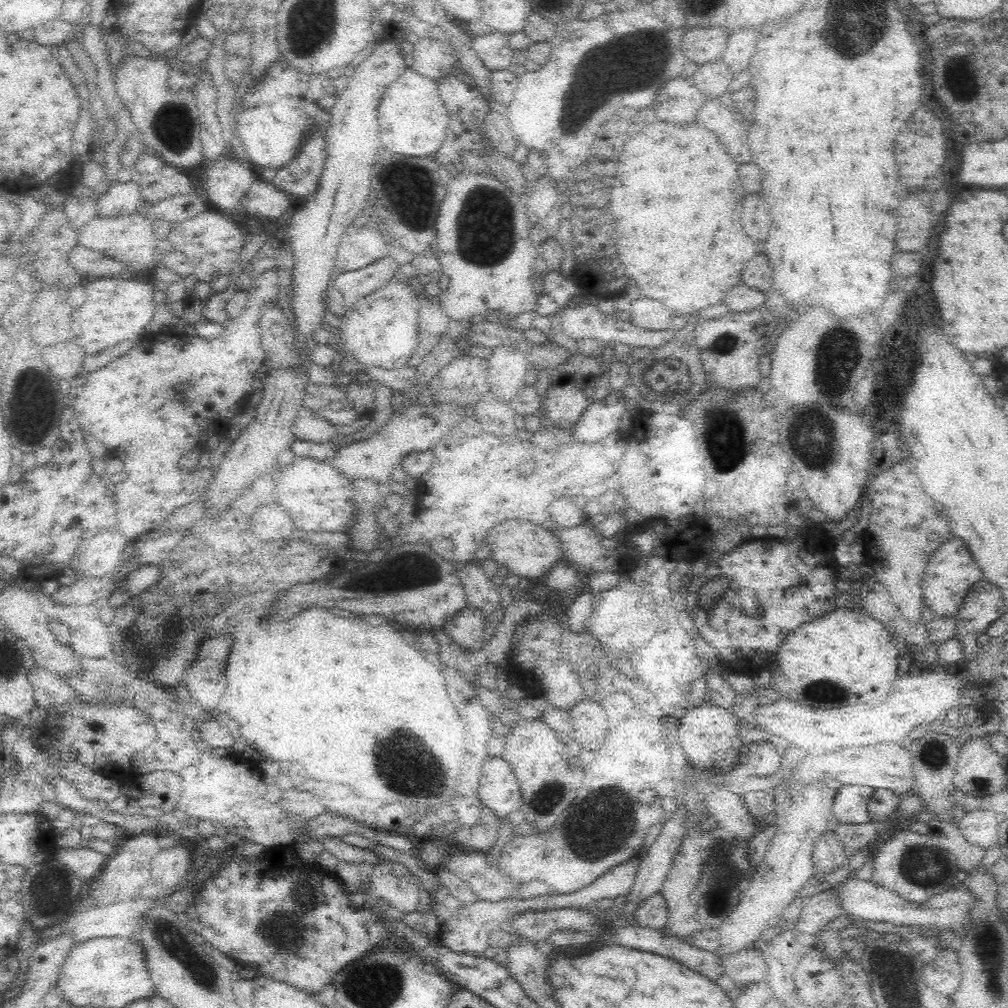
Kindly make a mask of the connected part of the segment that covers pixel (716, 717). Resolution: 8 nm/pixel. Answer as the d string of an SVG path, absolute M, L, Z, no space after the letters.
M703 703L689 709L679 721L677 728L677 749L703 770L714 771L722 769L727 773L737 765L739 752L745 738L741 735L742 723L737 719L732 709L718 707L712 703Z

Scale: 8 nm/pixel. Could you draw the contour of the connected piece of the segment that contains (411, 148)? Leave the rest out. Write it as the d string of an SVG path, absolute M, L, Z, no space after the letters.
M407 68L386 90L378 108L382 146L404 156L434 157L449 135L450 117L437 80Z

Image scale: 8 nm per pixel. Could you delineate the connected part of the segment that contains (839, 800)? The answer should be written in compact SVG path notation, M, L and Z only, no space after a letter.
M848 784L835 785L835 796L832 804L832 812L835 814L834 824L862 824L869 821L867 806L874 789L869 786L852 786Z

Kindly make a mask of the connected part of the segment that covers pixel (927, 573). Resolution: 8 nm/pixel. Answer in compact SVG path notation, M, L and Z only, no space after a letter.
M957 536L950 537L948 542L941 544L930 556L924 571L921 584L923 600L927 606L930 619L950 617L954 619L963 606L962 599L974 583L982 580L983 572L978 564L970 558L965 542L958 540Z

